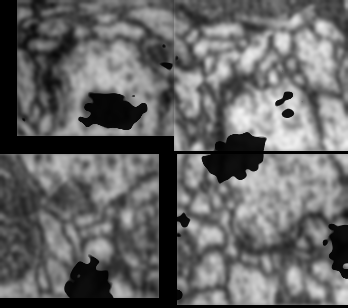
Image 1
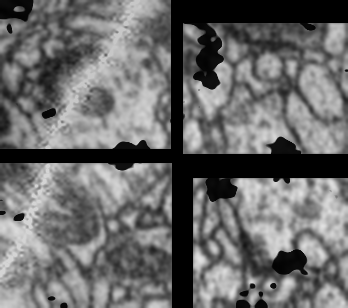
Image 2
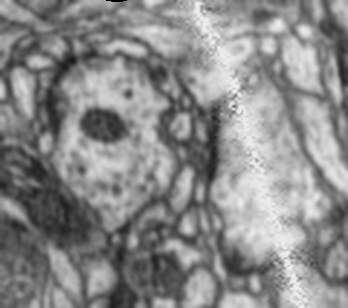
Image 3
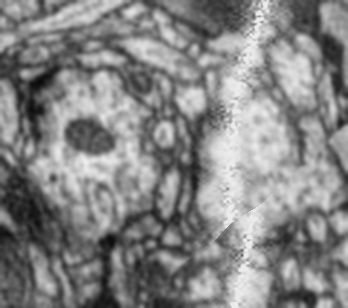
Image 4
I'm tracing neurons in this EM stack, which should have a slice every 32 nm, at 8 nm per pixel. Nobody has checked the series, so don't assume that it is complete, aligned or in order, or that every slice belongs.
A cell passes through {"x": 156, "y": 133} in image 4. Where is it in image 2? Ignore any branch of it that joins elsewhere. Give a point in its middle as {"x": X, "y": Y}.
{"x": 192, "y": 138}

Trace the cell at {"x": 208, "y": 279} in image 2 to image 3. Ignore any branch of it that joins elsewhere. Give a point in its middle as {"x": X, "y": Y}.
{"x": 200, "y": 292}

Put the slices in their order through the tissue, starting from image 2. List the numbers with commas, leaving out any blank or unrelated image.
2, 3, 1, 4

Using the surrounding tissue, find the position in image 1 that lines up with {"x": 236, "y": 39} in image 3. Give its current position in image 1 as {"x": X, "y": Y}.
{"x": 228, "y": 53}

